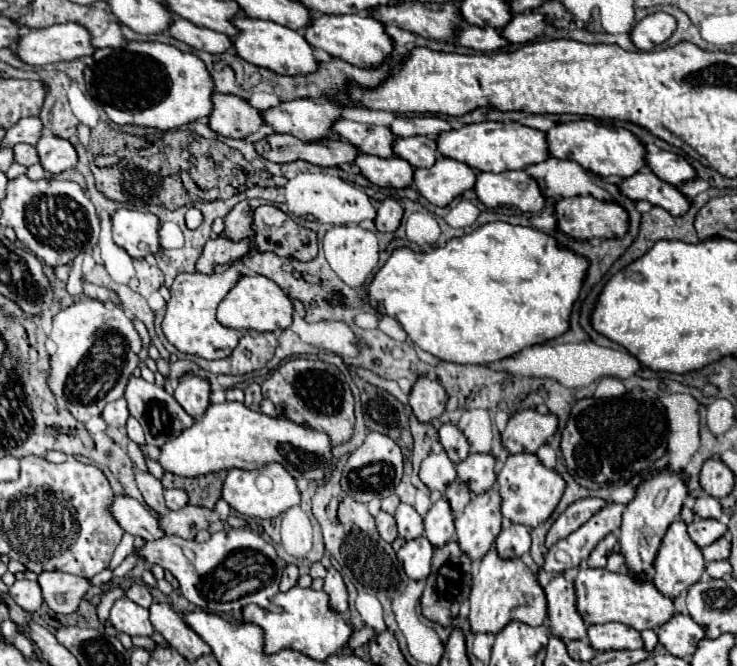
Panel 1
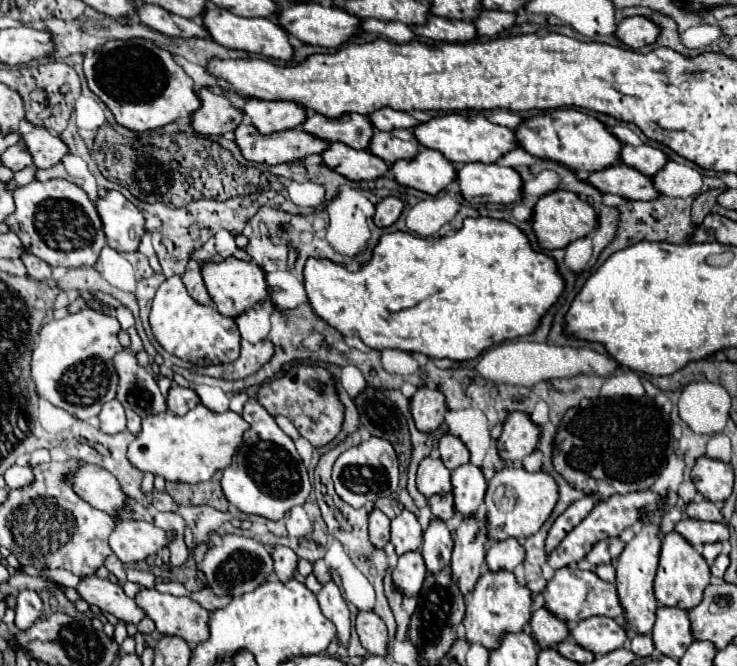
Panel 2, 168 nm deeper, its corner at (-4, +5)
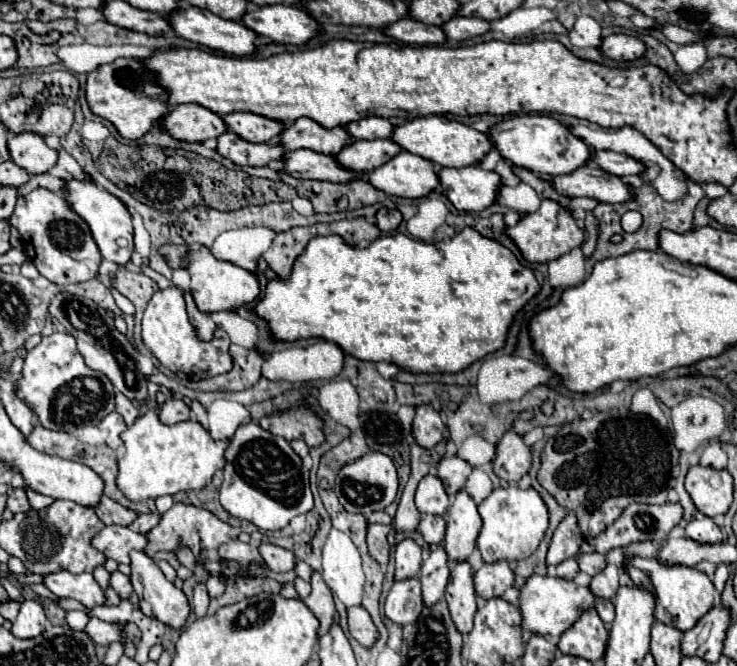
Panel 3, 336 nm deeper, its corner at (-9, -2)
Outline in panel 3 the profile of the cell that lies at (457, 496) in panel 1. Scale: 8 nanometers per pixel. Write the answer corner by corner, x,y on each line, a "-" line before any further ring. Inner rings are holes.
421,516
417,530
421,532
427,544
437,546
445,538
445,520
441,516

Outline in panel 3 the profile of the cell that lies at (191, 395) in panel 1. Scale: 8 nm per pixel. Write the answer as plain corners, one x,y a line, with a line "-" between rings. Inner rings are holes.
171,398
165,404
161,404
161,408
159,408
159,420
163,424
177,424
177,422
189,420
189,412
191,410
183,404
183,400

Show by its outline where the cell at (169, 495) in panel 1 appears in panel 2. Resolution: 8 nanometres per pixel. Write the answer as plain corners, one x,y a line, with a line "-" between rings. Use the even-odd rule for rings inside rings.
154,493
152,495
152,505
158,509
158,511
172,511
174,509
174,499
168,495
168,493

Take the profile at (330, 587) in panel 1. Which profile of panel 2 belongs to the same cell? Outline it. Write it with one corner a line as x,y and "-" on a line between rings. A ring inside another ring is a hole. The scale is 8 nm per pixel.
332,579
318,593
318,603
322,607
322,613
336,625
338,643
348,645
348,639
350,639
350,611
348,611
348,605
346,605
346,601
340,593
340,587

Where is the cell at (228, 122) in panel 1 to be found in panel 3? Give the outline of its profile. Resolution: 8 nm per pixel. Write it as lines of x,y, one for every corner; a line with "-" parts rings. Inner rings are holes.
179,104
171,108
159,120
159,128
165,130
171,138
183,142
203,142
207,138
217,138
221,132
227,132
221,116
201,108
199,104

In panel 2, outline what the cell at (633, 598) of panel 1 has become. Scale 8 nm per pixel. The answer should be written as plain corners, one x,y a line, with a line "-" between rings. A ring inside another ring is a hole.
578,567
558,569
556,575
548,581
544,595
546,595
546,607
568,623
578,623
594,615
604,615
616,621
622,621
624,617
624,607
618,599
616,585
600,579
594,571
582,571

